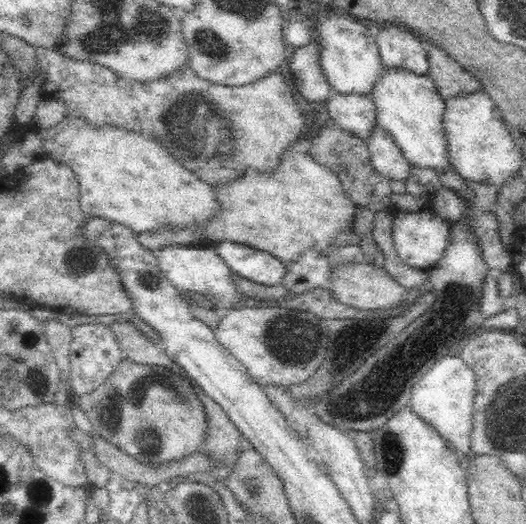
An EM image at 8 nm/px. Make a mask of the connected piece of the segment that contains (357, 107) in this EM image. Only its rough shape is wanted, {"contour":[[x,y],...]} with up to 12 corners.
{"contour":[[333,92],[327,118],[369,140],[379,118],[369,96]]}

